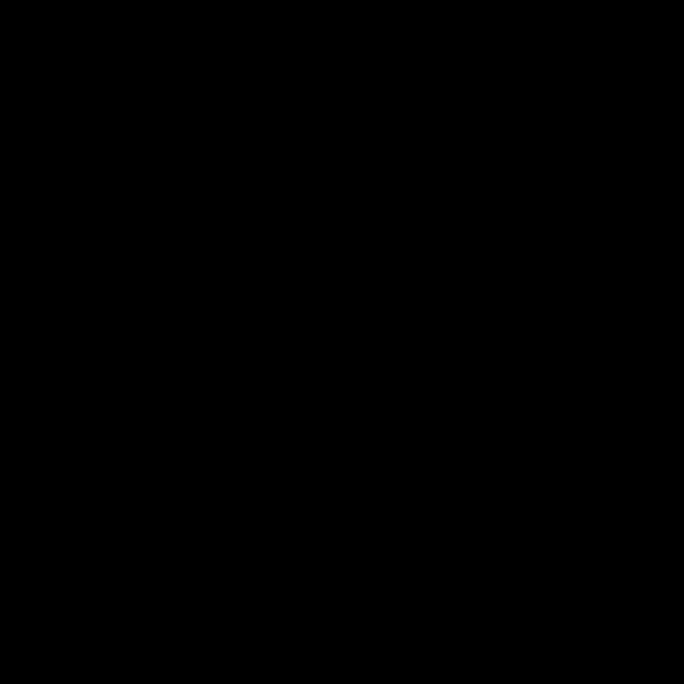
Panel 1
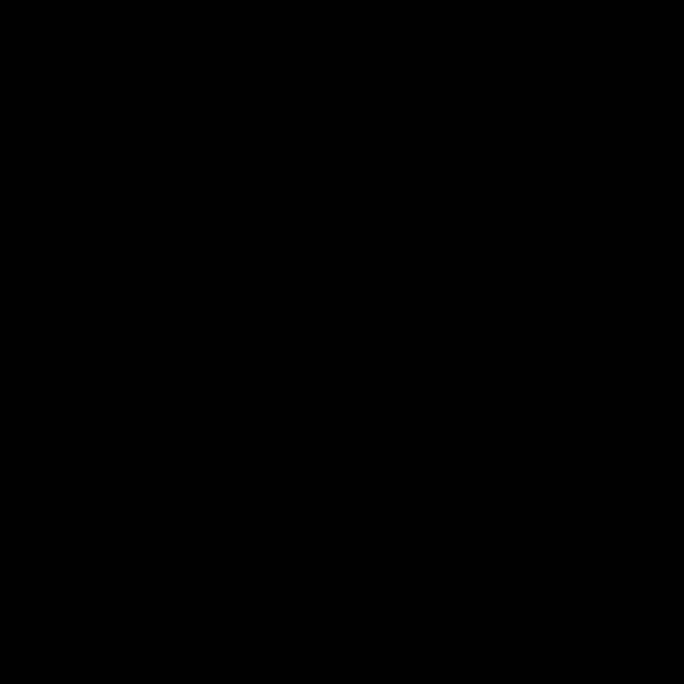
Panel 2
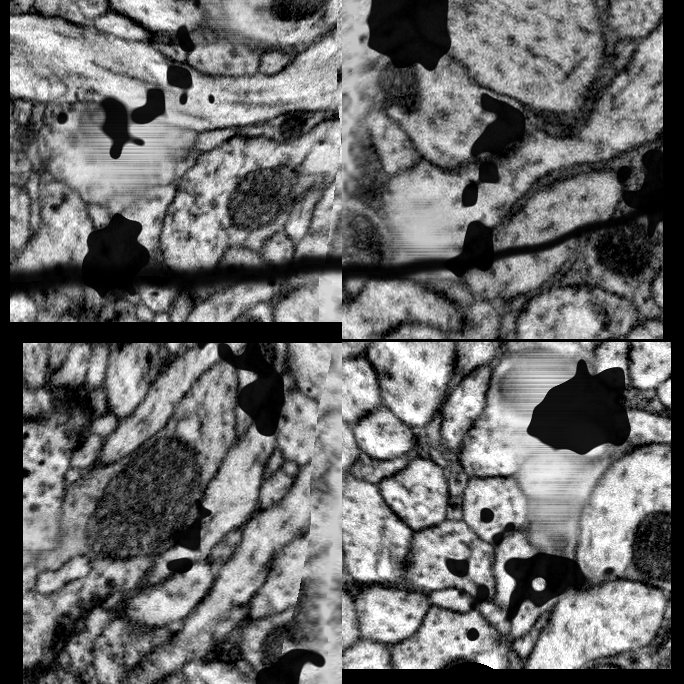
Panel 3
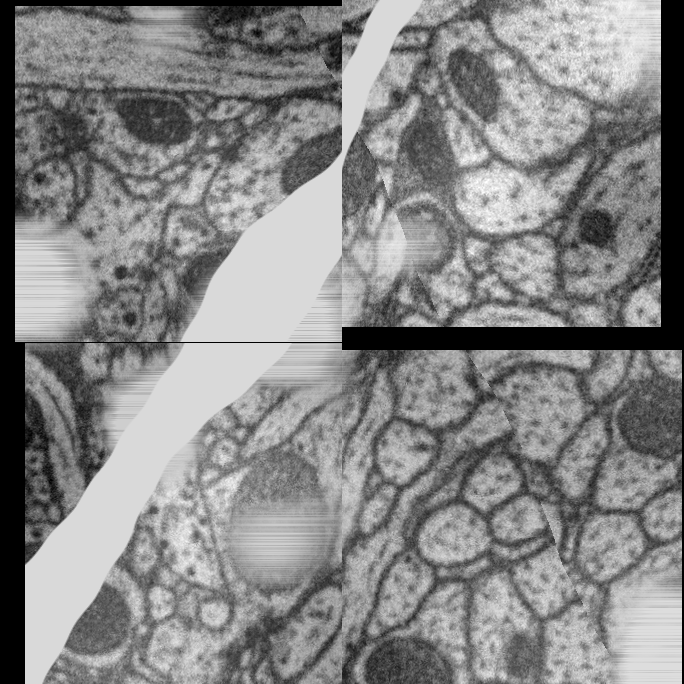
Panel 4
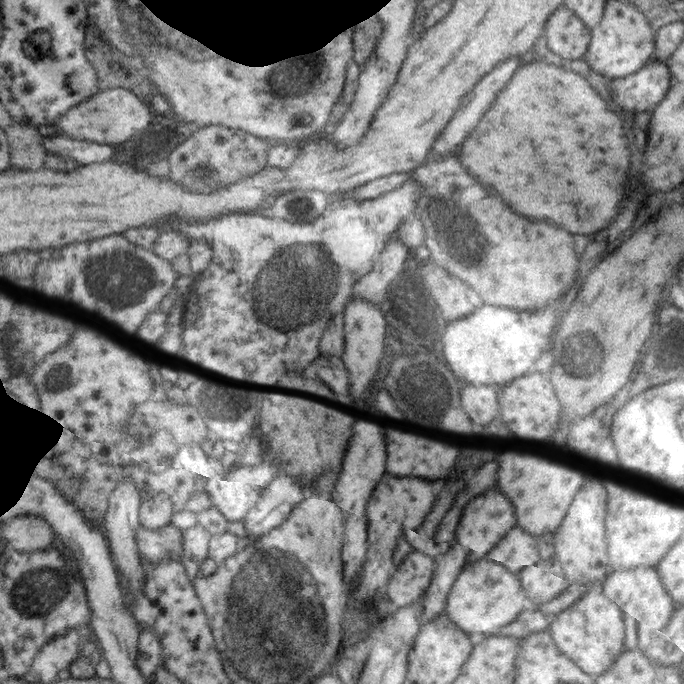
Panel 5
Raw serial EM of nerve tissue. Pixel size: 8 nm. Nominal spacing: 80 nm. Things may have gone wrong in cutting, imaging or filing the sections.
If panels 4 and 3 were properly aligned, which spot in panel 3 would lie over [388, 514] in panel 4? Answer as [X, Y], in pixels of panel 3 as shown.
[294, 491]

